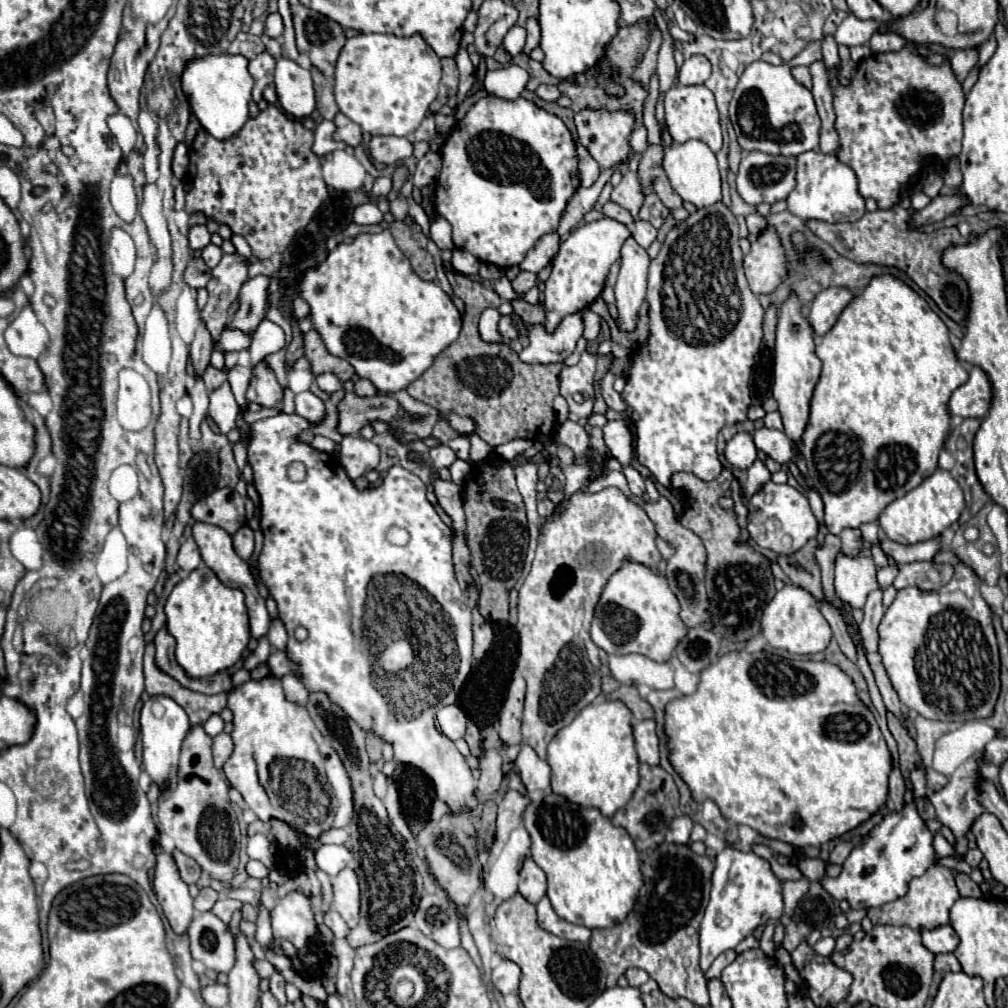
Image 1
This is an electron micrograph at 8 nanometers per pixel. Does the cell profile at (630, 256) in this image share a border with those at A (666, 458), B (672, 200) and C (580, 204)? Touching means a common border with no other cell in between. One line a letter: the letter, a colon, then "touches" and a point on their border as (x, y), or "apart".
A: touches (647, 279)
B: apart
C: apart

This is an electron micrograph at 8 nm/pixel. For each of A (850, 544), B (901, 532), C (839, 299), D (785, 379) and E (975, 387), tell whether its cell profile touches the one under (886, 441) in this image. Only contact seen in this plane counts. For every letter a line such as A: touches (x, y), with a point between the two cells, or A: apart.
A: touches (847, 528)
B: touches (906, 492)
C: touches (837, 319)
D: touches (813, 391)
E: touches (953, 391)

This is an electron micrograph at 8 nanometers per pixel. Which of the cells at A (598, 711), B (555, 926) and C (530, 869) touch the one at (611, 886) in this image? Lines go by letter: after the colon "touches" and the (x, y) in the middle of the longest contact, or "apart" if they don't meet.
A: touches (578, 803)
B: touches (563, 917)
C: touches (542, 871)

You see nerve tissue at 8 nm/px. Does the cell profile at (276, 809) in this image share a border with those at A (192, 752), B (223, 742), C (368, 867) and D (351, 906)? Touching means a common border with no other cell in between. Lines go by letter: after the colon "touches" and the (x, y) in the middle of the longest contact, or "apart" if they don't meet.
A: touches (225, 777)
B: touches (230, 752)
C: touches (351, 788)
D: apart

